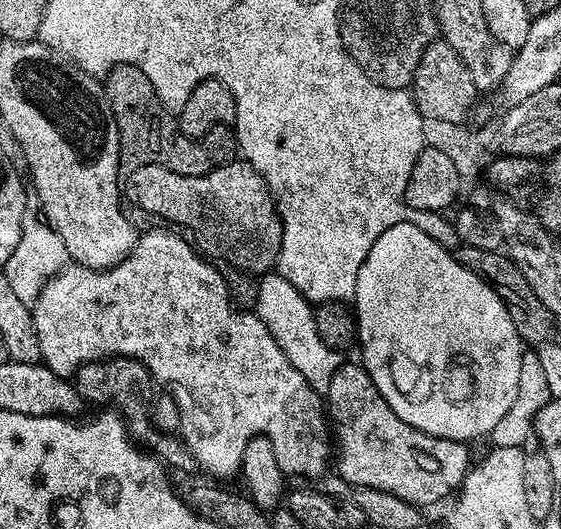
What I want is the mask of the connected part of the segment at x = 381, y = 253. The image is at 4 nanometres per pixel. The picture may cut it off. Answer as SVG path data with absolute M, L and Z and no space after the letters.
M399 224L390 226L386 234L370 246L366 258L362 262L362 270L358 270L358 282L356 283L356 294L354 297L354 315L356 318L356 331L358 333L359 351L364 351L362 363L364 369L370 374L374 386L378 386L378 394L386 398L390 410L402 418L411 428L422 430L431 436L446 438L453 442L471 442L479 436L495 433L498 422L502 422L502 417L506 415L506 410L514 402L514 397L518 394L518 369L522 367L522 358L525 349L518 330L514 330L514 322L510 322L510 310L498 298L498 294L492 289L487 280L482 279L478 274L466 270L456 260L455 255L443 244L438 243L430 234L423 232L416 224Z

